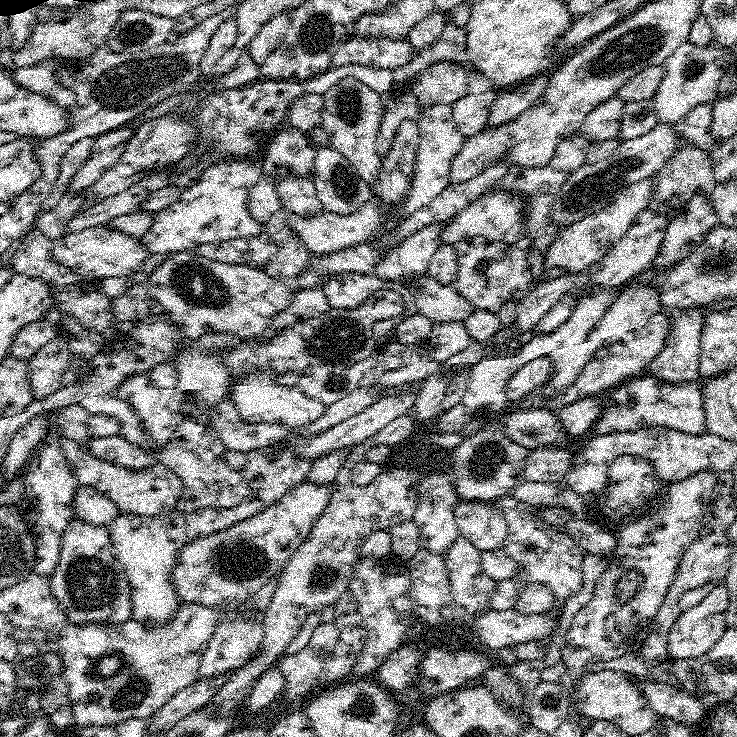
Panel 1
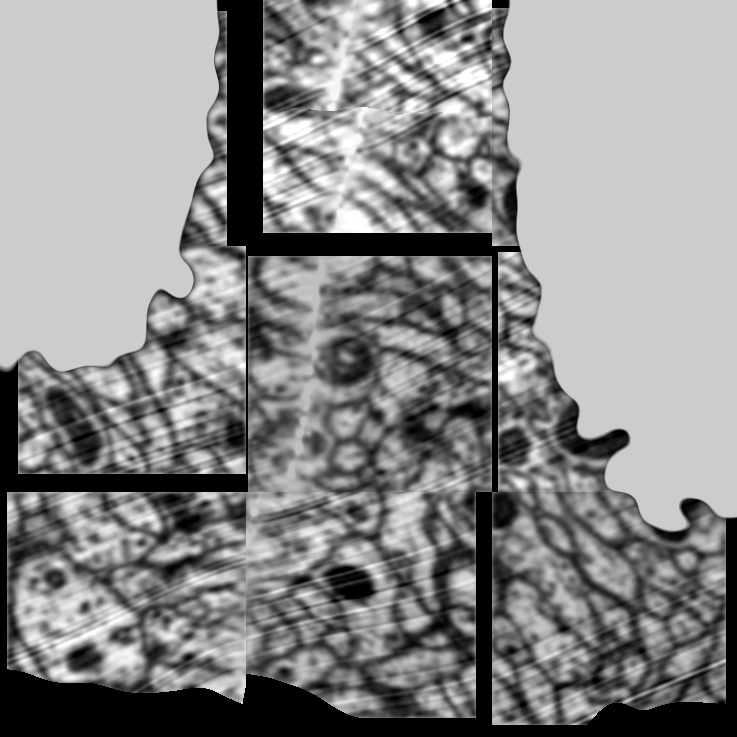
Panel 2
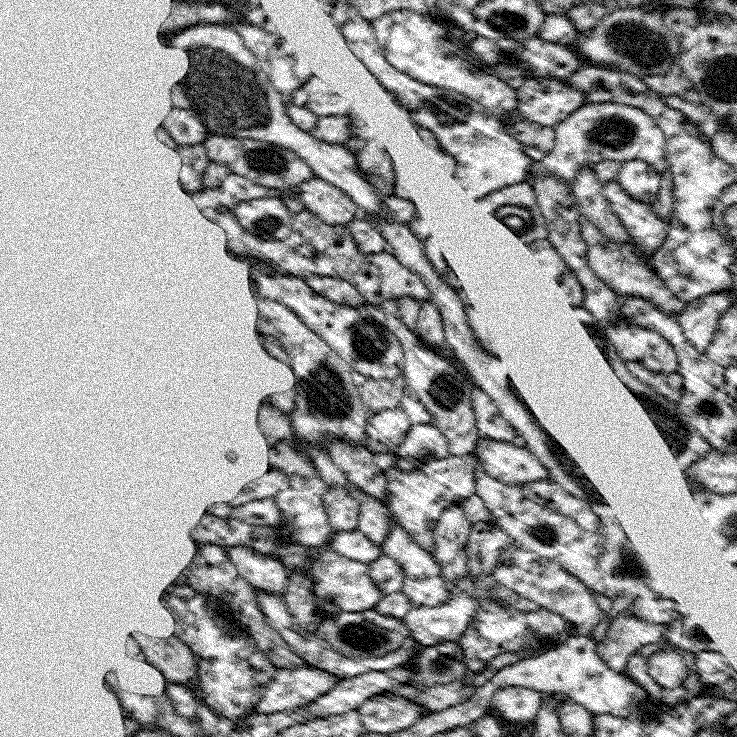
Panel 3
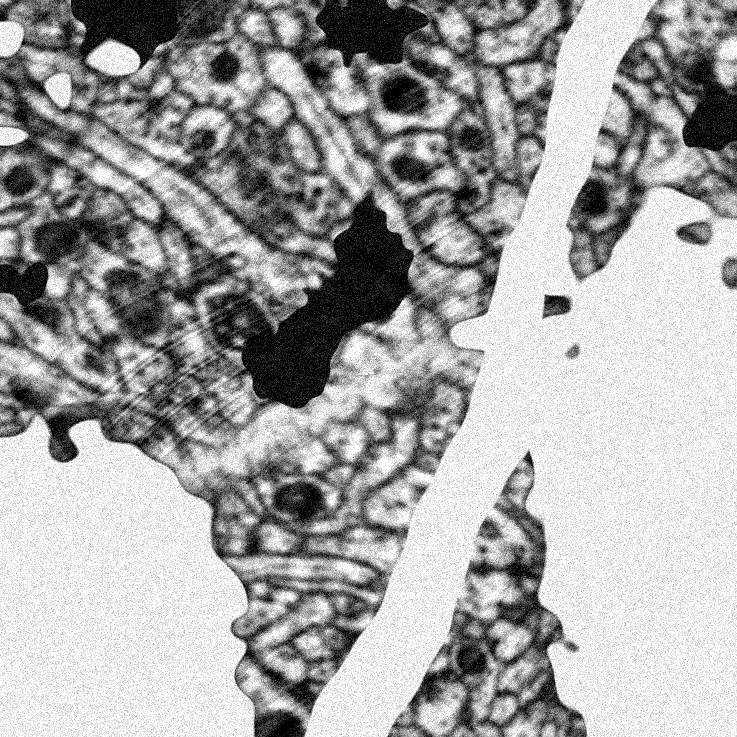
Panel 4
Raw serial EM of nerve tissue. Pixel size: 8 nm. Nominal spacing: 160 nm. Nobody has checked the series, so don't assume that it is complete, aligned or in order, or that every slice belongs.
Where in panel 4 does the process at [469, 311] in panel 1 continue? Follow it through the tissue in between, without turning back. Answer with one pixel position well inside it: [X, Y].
[405, 97]

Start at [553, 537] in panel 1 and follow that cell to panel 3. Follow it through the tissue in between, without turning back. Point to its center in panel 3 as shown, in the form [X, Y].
[343, 585]

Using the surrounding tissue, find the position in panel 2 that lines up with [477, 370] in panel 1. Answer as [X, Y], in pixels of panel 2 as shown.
[374, 217]

